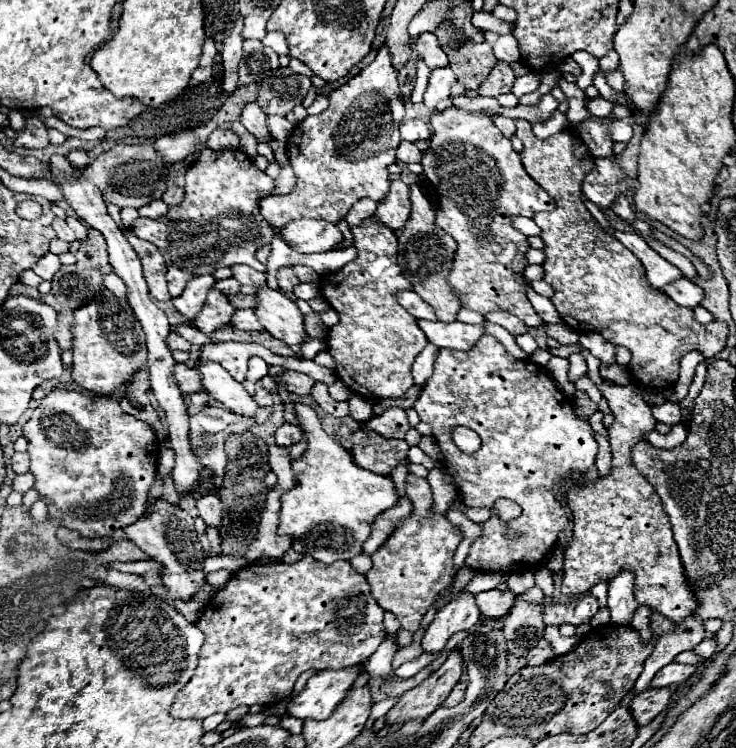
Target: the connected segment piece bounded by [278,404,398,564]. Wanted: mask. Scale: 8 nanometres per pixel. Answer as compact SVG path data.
M294 404L294 408L306 432L308 446L304 454L292 462L296 486L280 496L278 534L290 536L296 552L310 554L322 564L350 560L362 552L374 518L396 506L398 494L394 482L356 466L350 452L322 430L312 408L304 404Z

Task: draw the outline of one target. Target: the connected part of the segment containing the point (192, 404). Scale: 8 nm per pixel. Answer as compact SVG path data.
M190 394L186 396L186 406L188 406L188 414L196 414L200 412L204 406L208 406L208 396L206 394Z

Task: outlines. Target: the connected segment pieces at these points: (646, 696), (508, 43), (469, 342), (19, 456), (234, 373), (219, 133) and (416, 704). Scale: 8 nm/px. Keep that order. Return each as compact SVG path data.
M648 688L632 698L630 712L638 726L646 726L654 716L658 716L670 702L672 690L670 688Z
M506 34L506 36L500 36L494 44L494 54L498 58L498 62L518 62L520 60L520 54L518 54L518 46L516 46L516 40L512 38L512 34Z
M418 320L420 330L424 332L426 340L432 342L436 348L450 348L450 350L470 350L478 338L484 334L482 326L462 324L462 322L430 322Z
M16 452L10 460L14 474L24 474L28 470L28 452Z
M218 342L218 344L208 344L200 348L200 360L214 360L218 362L224 370L230 372L230 376L236 382L246 380L246 370L248 370L248 360L252 356L264 354L264 346L260 344L240 344L240 342Z
M214 130L208 138L208 148L212 150L238 150L238 144L240 144L240 138L236 132L232 130Z
M452 650L448 660L430 674L422 684L400 696L398 704L386 714L386 726L402 724L414 718L426 718L432 714L452 692L462 676L462 658L458 650Z

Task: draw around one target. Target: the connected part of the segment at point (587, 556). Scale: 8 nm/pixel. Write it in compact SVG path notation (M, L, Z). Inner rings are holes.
M584 348L580 354L588 362L588 376L596 382L602 396L614 414L614 424L608 428L608 440L612 450L612 470L608 476L600 476L594 484L578 480L564 480L558 490L564 504L572 512L574 532L564 552L564 580L560 586L562 596L582 596L598 582L610 582L618 572L630 570L634 574L634 596L640 606L682 622L696 610L696 598L688 590L684 568L680 566L678 546L672 538L668 516L664 514L660 496L652 490L652 484L636 470L632 462L632 446L656 430L656 420L650 406L642 400L642 390L634 384L612 386L598 374L598 360Z

